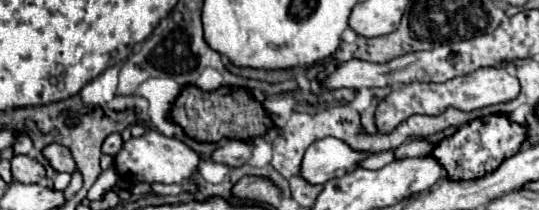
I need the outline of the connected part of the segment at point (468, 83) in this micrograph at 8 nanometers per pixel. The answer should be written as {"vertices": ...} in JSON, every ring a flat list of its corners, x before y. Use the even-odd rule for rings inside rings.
{"vertices":[[482,67,476,69,464,77,454,77,452,81,446,83,410,83,410,85,400,85,392,89,390,95,386,95,378,109,376,109,376,127,380,133,392,131,400,121,406,117,420,113,420,115,438,115,446,111,446,107,456,107,460,111,472,111,480,109,486,105,496,105,504,101,512,101,520,93,520,83,518,79,504,67]]}

